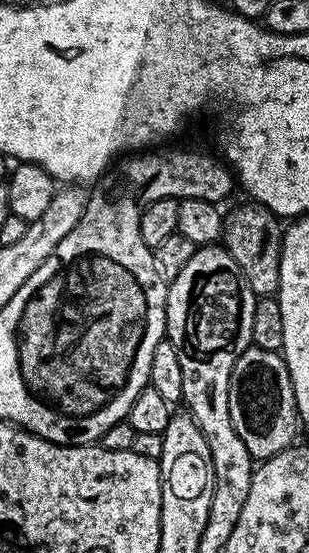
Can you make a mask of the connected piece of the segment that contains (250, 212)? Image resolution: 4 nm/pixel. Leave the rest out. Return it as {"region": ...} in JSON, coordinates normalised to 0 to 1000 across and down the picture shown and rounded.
{"region":[[[835,369],[799,371],[812,373],[773,373],[725,392],[715,443],[741,456],[741,463],[754,463],[754,470],[767,470],[780,499],[793,499],[828,535],[890,535],[903,530],[909,506],[909,448],[922,409],[880,380]]]}

